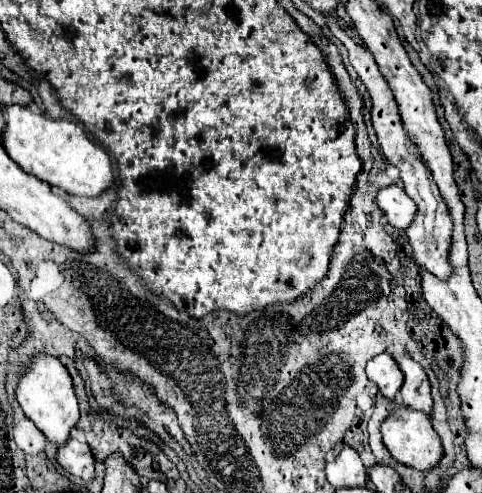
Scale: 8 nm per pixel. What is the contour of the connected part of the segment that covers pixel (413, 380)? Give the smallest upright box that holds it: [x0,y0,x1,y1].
[393,354,431,414]

